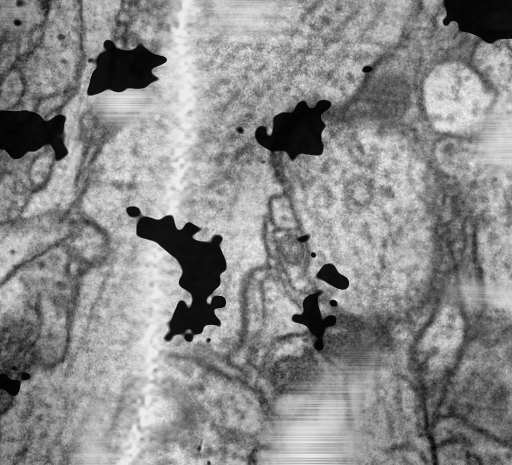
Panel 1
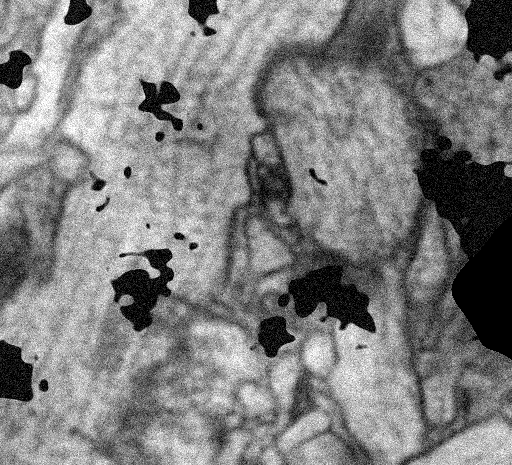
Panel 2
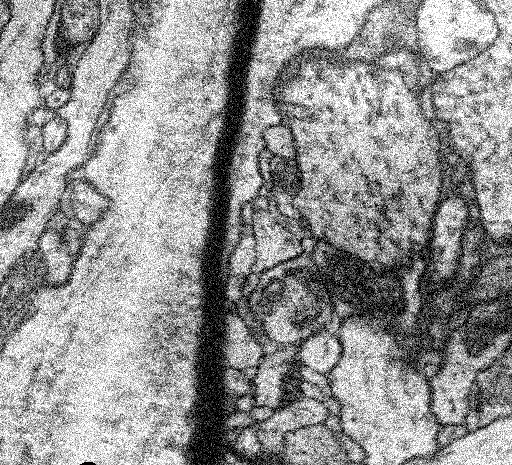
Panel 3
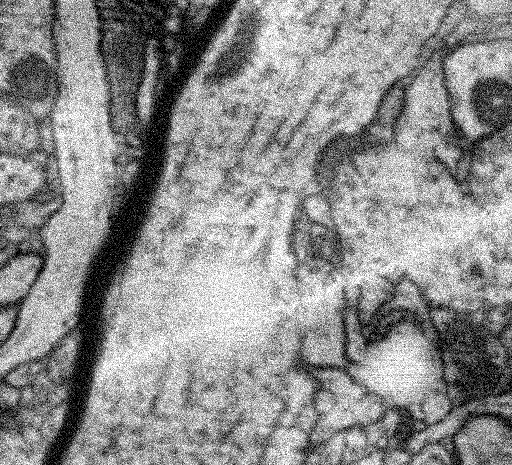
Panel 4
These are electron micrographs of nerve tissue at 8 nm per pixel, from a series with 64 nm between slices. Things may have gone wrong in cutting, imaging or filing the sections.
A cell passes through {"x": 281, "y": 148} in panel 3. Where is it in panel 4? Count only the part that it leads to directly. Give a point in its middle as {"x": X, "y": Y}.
{"x": 318, "y": 208}

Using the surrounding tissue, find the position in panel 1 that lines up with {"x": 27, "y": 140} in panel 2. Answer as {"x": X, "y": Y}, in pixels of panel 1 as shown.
{"x": 43, "y": 218}

